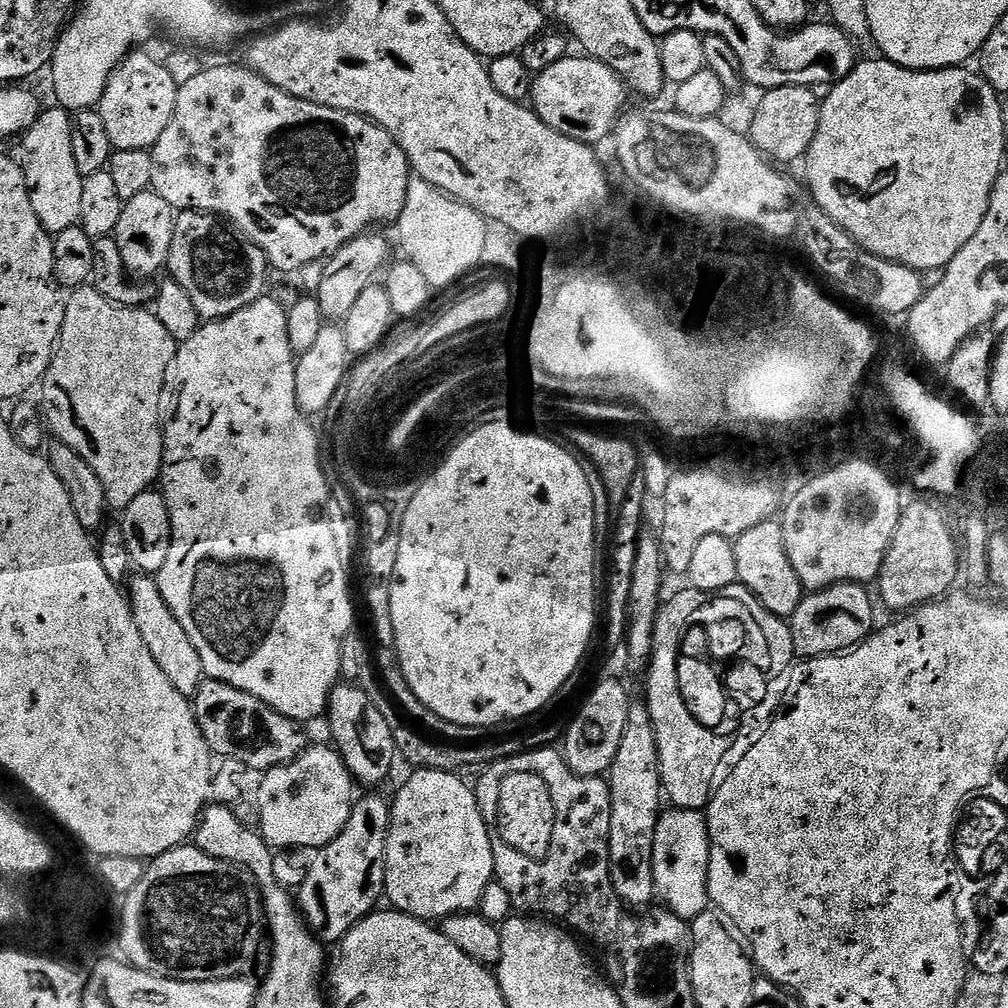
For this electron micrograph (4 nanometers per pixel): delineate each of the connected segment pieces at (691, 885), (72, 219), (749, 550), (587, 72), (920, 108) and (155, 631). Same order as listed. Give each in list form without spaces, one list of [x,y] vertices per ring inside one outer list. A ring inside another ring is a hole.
[[[672,808],[660,817],[654,834],[654,882],[659,903],[667,911],[686,921],[694,921],[698,914],[709,911],[708,867],[710,866],[710,834],[704,812]]]
[[[59,106],[45,107],[40,116],[19,137],[18,163],[26,178],[26,190],[38,222],[49,234],[70,230],[80,223],[82,210],[82,182],[84,175],[74,163],[74,150],[70,143],[72,116],[69,109]]]
[[[779,519],[764,520],[758,526],[750,526],[750,530],[735,537],[734,562],[738,562],[739,583],[745,584],[760,599],[762,606],[770,610],[770,614],[790,618],[798,610],[800,601],[806,595],[806,589],[800,583],[798,574],[786,554],[784,525]]]
[[[587,54],[580,56],[561,55],[546,70],[533,79],[530,104],[546,126],[558,130],[558,134],[569,136],[589,146],[613,135],[617,120],[624,108],[624,79],[610,66],[592,59]]]
[[[875,58],[876,60],[864,60],[861,59],[857,63],[856,67],[852,69],[852,72],[841,80],[837,80],[832,85],[832,93],[826,97],[820,105],[820,121],[818,122],[818,134],[814,134],[814,142],[810,146],[808,155],[804,157],[802,161],[802,167],[804,167],[804,176],[808,179],[808,188],[812,191],[815,207],[822,209],[835,224],[848,231],[848,235],[856,241],[857,245],[865,253],[873,256],[880,256],[884,260],[892,260],[895,264],[904,264],[907,268],[914,268],[921,274],[927,274],[931,268],[937,268],[937,270],[943,270],[947,268],[949,262],[954,258],[954,254],[958,254],[958,250],[962,250],[962,246],[966,246],[966,242],[970,242],[970,238],[974,238],[974,234],[978,234],[978,226],[982,226],[982,218],[986,218],[986,210],[988,209],[988,203],[992,197],[992,187],[996,184],[996,179],[999,178],[1004,164],[1004,139],[1006,139],[1006,133],[1003,130],[1003,110],[1001,108],[1001,97],[984,81],[984,77],[980,75],[979,71],[969,69],[964,66],[957,66],[955,68],[941,68],[939,70],[913,70],[911,68],[903,68],[897,64],[892,63],[891,60],[885,60],[883,58]]]
[[[148,574],[133,575],[127,581],[126,595],[128,604],[132,607],[134,626],[138,626],[138,634],[142,634],[142,642],[146,642],[146,650],[150,650],[154,662],[158,662],[162,674],[170,678],[170,683],[174,685],[174,690],[178,690],[178,694],[195,697],[196,691],[206,679],[204,667],[198,658],[198,650],[194,650],[194,642],[190,642],[186,630],[182,630],[174,618],[170,606],[166,606],[166,598],[162,598],[155,579]]]

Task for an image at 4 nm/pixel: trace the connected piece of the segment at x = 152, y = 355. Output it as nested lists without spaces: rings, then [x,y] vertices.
[[[93,286],[73,288],[67,293],[60,338],[56,342],[52,361],[46,370],[44,379],[38,385],[38,393],[40,392],[41,400],[39,400],[39,403],[42,405],[42,416],[50,429],[51,435],[55,439],[61,440],[66,446],[70,446],[70,450],[74,450],[82,458],[86,458],[90,470],[94,470],[94,474],[98,474],[98,482],[102,482],[102,490],[108,499],[109,509],[123,510],[126,506],[130,506],[130,502],[134,502],[134,498],[138,498],[138,494],[149,491],[160,479],[160,468],[162,466],[162,458],[164,457],[160,395],[164,392],[164,380],[166,384],[166,381],[169,379],[170,369],[173,367],[176,359],[177,347],[178,342],[164,329],[162,322],[158,322],[155,311],[149,310],[147,307],[128,307],[115,304],[113,301],[103,297]]]

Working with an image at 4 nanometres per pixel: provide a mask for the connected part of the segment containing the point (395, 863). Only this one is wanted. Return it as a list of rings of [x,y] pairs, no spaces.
[[[422,768],[411,774],[413,776],[397,790],[396,797],[390,800],[388,840],[384,856],[386,900],[392,903],[389,905],[395,911],[429,922],[443,922],[449,916],[476,912],[480,906],[482,890],[493,883],[496,875],[494,854],[497,849],[492,845],[494,836],[489,821],[482,818],[475,791],[468,782],[460,780],[455,771]]]

